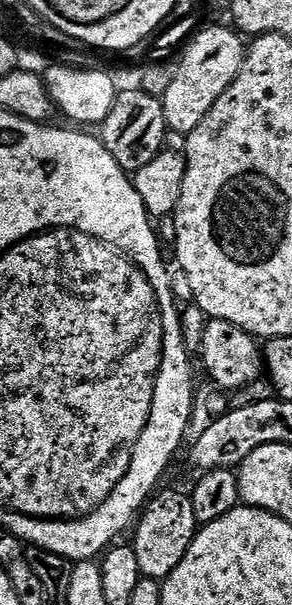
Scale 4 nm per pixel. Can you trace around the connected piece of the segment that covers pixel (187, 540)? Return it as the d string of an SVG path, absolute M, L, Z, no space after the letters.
M165 488L155 491L146 507L142 509L136 527L133 529L135 532L132 540L141 575L145 579L159 582L167 580L172 570L180 566L184 554L188 554L200 527L196 510L192 510L189 495L185 491L182 493L174 488Z

